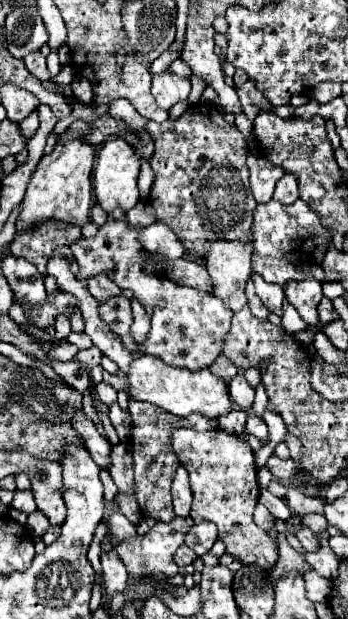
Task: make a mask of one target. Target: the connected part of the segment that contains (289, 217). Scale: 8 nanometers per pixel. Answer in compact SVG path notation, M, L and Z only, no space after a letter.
M301 198L293 206L283 206L275 200L257 204L257 208L253 210L251 228L254 244L253 270L261 274L265 282L273 282L279 286L285 286L287 280L305 280L307 276L296 268L302 261L297 254L302 254L304 262L311 262L311 252L315 250L315 246L329 242L329 232L321 228L319 218L321 216L317 216L317 212L313 212L313 208L309 208L309 204L305 204Z

